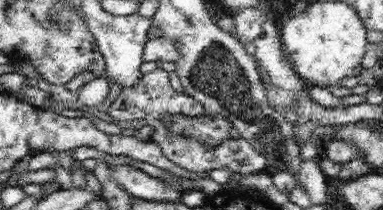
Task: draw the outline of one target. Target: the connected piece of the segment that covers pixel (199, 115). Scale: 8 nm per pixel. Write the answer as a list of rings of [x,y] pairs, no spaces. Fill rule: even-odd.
[[[164,68],[152,70],[144,75],[142,82],[134,90],[122,92],[109,106],[108,113],[118,120],[146,120],[146,124],[154,127],[152,140],[162,147],[166,157],[182,167],[196,171],[211,171],[227,166],[235,174],[242,176],[262,171],[267,164],[266,155],[258,151],[249,140],[228,136],[222,137],[212,145],[208,139],[202,139],[188,129],[188,126],[194,124],[206,124],[211,116],[206,113],[204,105],[192,98],[182,87],[177,85],[172,88],[172,82],[175,80]],[[180,120],[185,125],[178,129],[176,126]]]

